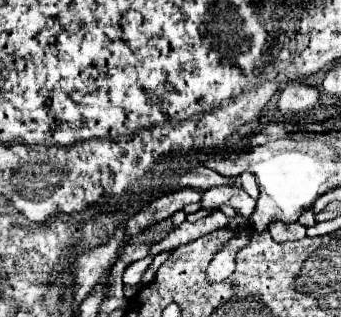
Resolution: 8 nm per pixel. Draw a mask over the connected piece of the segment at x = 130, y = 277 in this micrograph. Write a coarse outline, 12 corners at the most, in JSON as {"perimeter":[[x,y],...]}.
{"perimeter":[[153,257],[131,263],[123,273],[125,287],[139,287]]}

